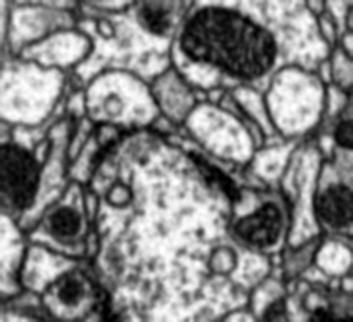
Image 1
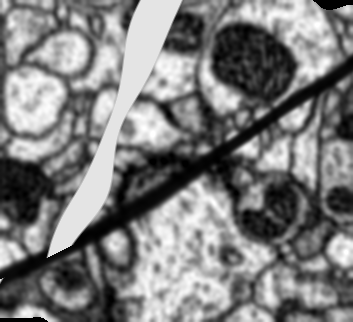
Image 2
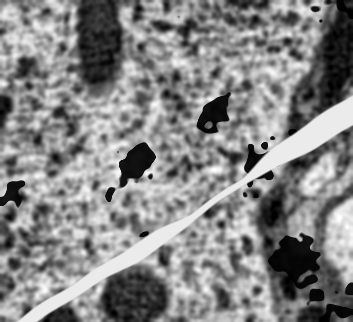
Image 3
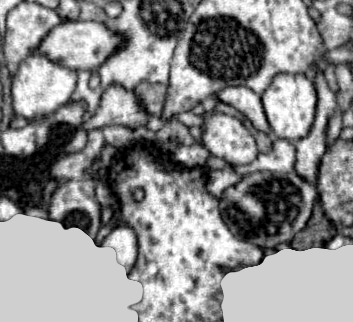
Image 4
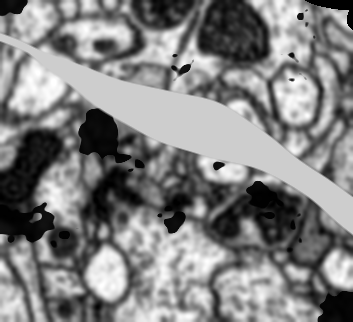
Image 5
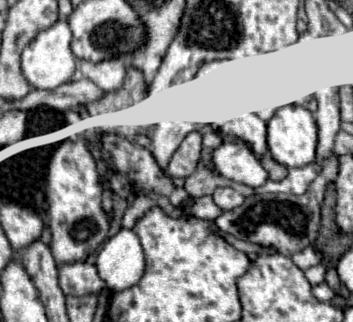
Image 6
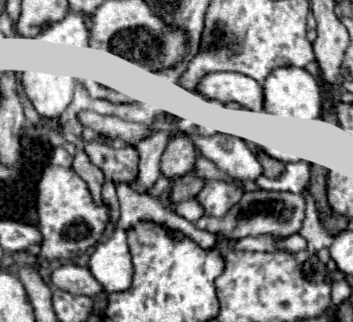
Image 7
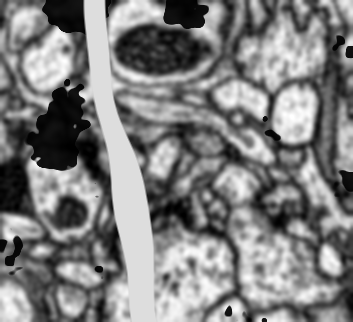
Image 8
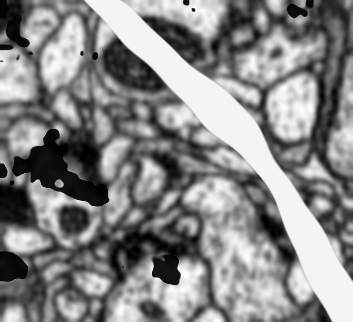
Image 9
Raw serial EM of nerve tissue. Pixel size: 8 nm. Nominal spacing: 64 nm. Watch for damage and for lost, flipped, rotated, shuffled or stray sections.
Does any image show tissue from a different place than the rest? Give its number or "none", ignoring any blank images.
3

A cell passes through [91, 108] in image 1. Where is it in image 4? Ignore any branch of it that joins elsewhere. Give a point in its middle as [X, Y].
[116, 108]

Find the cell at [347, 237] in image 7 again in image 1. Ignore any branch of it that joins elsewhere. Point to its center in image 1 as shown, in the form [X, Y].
[335, 258]

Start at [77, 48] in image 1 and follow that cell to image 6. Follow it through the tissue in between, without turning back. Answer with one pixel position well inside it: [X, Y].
[102, 25]

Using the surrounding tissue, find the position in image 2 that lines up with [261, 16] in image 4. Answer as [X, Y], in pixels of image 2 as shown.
[289, 34]

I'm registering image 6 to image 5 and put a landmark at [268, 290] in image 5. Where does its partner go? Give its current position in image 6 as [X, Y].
[291, 300]

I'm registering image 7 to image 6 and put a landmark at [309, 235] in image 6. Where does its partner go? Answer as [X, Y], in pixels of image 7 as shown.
[298, 225]

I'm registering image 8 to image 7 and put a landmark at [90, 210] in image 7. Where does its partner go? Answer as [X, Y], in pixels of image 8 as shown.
[79, 195]

